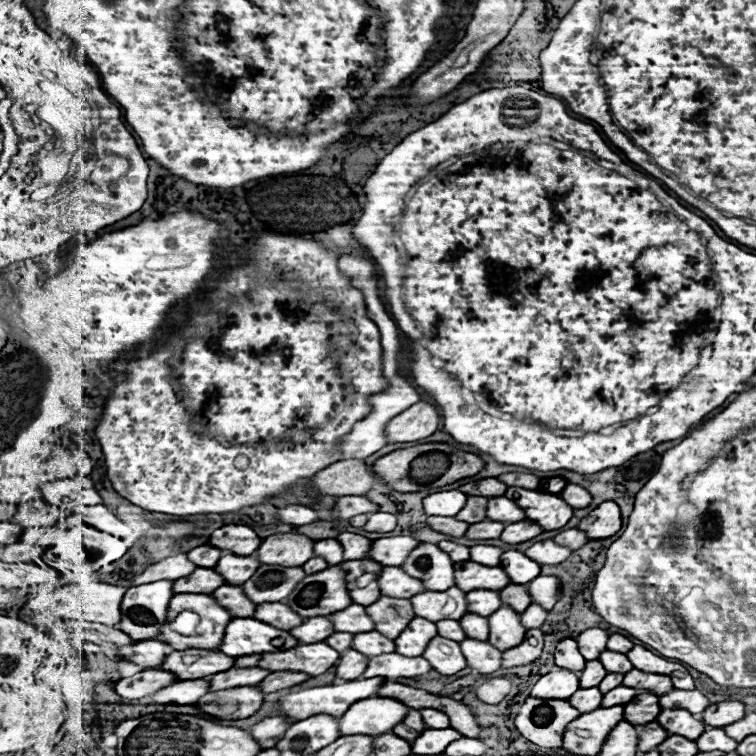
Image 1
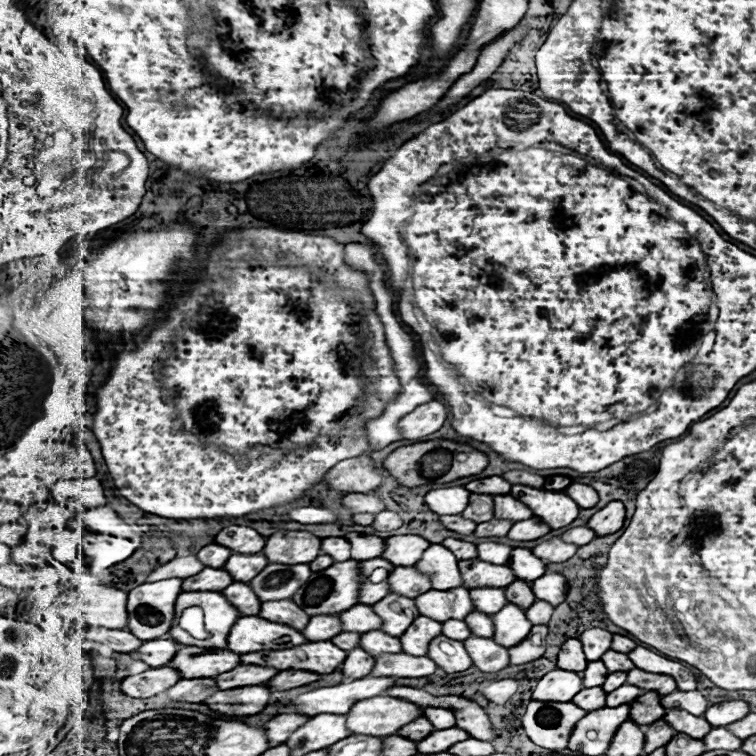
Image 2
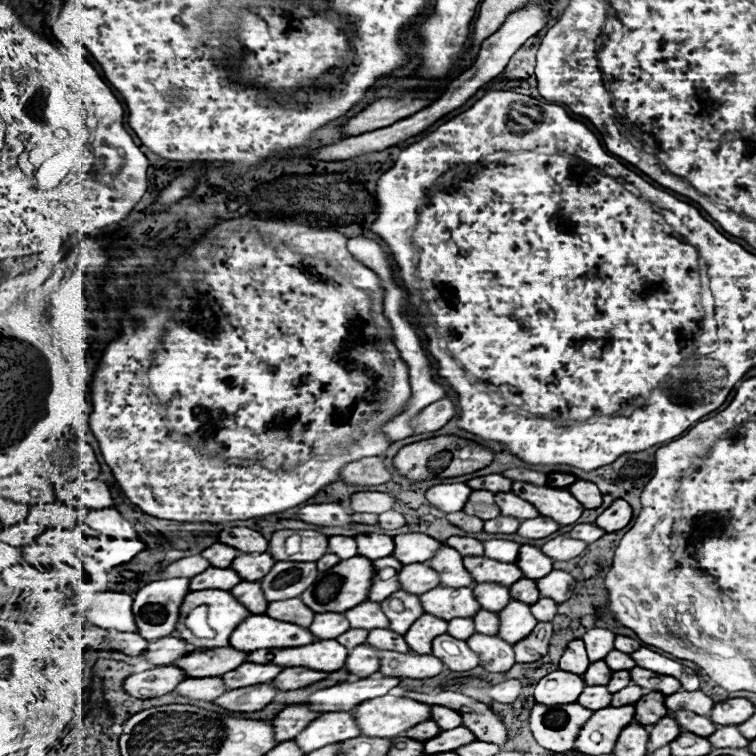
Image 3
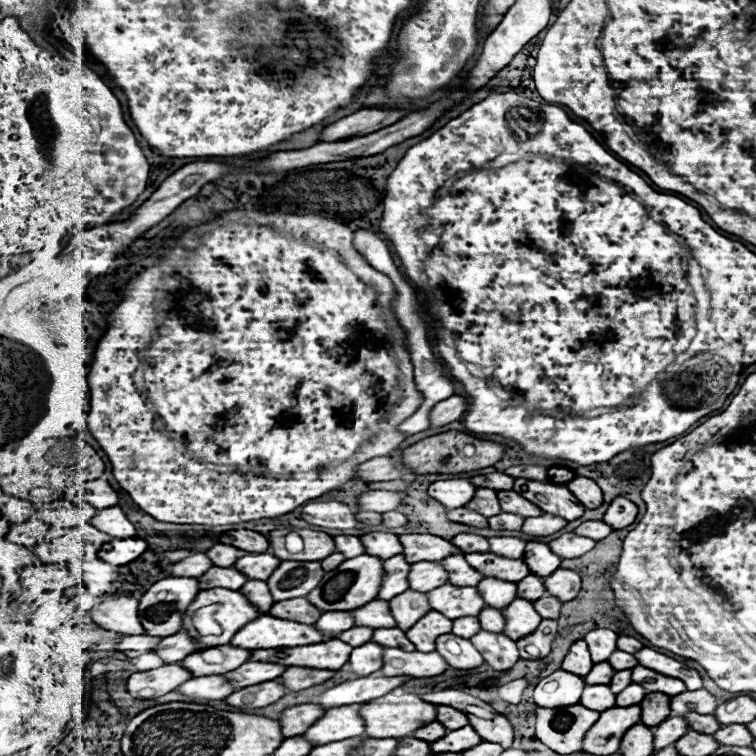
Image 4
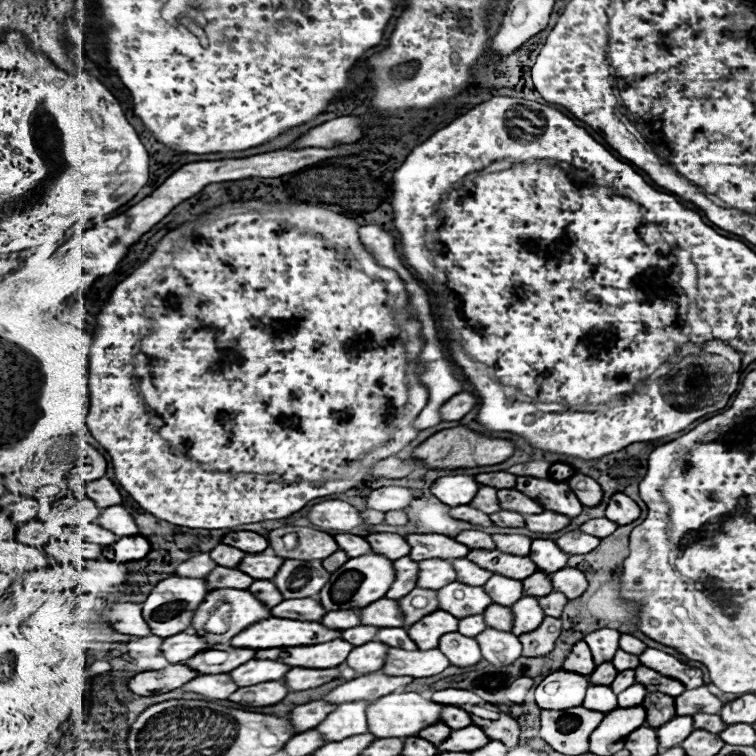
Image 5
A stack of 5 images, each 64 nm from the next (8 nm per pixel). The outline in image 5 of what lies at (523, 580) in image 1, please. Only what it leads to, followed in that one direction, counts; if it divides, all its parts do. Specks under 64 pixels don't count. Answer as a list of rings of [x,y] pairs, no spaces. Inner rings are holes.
[[[534,540],[530,558],[534,560],[534,564],[540,570],[548,570],[548,574],[552,574],[552,572],[564,568],[570,556],[564,550],[560,550],[554,540]]]

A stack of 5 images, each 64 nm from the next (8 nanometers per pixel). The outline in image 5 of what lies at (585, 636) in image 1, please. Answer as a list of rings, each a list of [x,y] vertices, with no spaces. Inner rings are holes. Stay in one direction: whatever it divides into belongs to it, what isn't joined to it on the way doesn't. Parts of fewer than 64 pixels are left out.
[[[600,628],[590,632],[584,642],[590,646],[592,656],[594,656],[594,664],[604,664],[610,662],[612,656],[618,650],[618,640],[620,640],[620,632],[614,628]]]

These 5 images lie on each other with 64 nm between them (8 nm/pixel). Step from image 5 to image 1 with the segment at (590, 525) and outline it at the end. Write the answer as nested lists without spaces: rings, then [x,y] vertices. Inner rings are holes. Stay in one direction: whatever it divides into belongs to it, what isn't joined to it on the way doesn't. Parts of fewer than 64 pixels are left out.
[[[570,528],[570,530],[560,532],[554,540],[556,540],[556,544],[560,544],[560,546],[568,546],[570,550],[576,550],[576,548],[582,548],[590,538],[586,536],[586,532],[578,530],[578,528]]]

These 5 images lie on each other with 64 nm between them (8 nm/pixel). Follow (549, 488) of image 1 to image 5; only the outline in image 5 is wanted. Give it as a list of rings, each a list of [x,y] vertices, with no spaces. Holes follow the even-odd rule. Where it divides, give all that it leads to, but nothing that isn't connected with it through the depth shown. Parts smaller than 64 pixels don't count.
[[[556,462],[552,464],[550,468],[550,478],[554,480],[568,480],[576,470],[570,466],[570,464],[562,464],[562,462]]]

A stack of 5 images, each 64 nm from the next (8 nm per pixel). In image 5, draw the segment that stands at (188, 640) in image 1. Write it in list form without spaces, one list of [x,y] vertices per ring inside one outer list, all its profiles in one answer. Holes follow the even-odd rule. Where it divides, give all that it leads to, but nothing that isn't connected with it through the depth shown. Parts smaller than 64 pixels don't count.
[[[220,588],[220,590],[208,592],[206,600],[198,606],[192,628],[202,632],[202,636],[210,644],[226,644],[228,640],[232,640],[232,636],[236,636],[236,632],[242,632],[244,628],[248,628],[248,624],[256,624],[256,620],[264,620],[264,616],[272,616],[272,612],[270,612],[270,608],[266,608],[264,602],[260,602],[256,596],[252,596],[252,592]],[[224,602],[232,604],[228,632],[224,632],[224,634],[206,634],[206,632],[202,632],[204,622],[210,616],[210,610],[218,604],[224,604]]]

